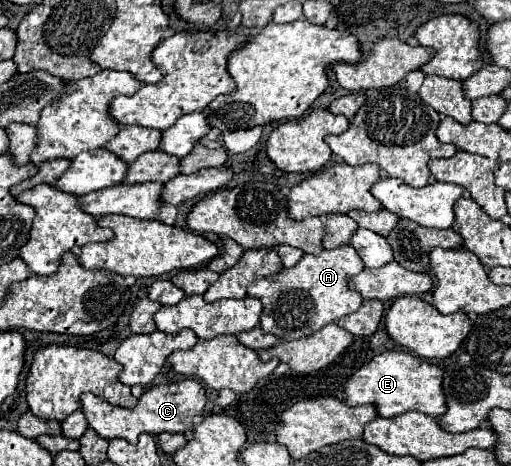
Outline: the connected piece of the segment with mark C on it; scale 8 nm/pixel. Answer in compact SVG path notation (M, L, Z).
M181 380L173 384L163 384L163 386L151 386L143 392L139 398L139 404L135 408L121 408L121 406L111 406L109 402L97 398L95 394L83 394L81 396L83 406L81 410L85 412L85 418L89 426L101 436L101 438L125 438L127 442L137 442L139 434L161 434L161 432L179 432L183 434L185 430L193 428L195 416L203 416L205 404L207 404L207 394L201 382L197 380Z

